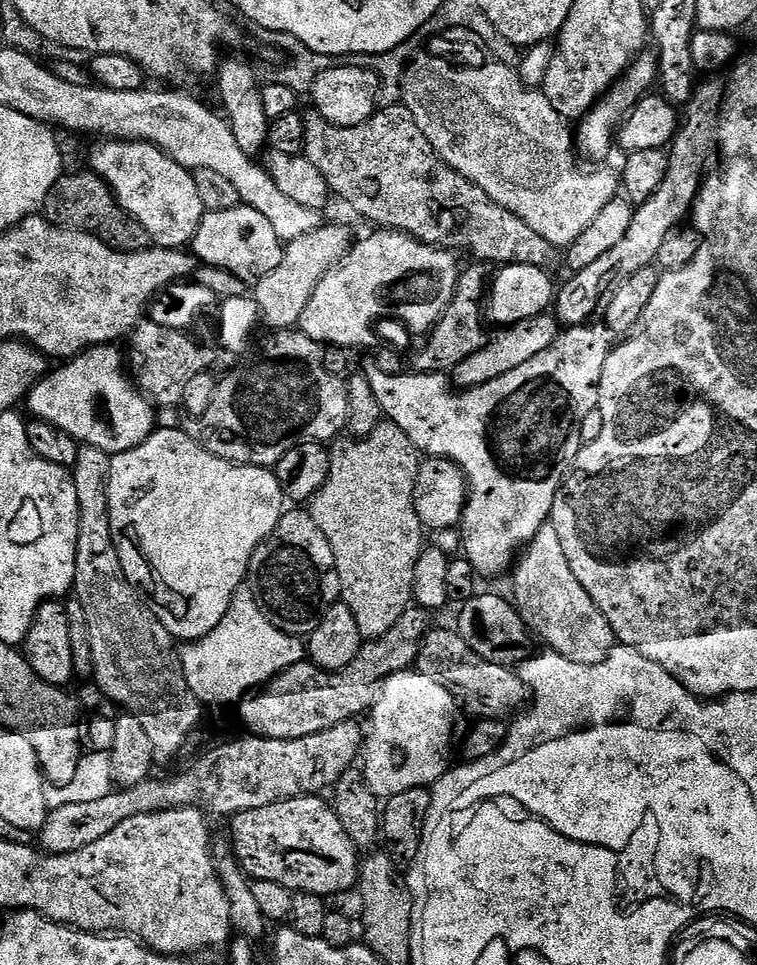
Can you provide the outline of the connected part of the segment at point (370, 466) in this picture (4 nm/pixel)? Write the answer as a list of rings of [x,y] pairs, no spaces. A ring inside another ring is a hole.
[[[382,422],[366,437],[347,439],[331,445],[328,477],[322,490],[310,501],[310,515],[318,530],[326,534],[330,550],[334,550],[342,603],[354,614],[354,622],[358,622],[365,641],[373,641],[383,638],[414,600],[416,567],[426,547],[426,529],[414,506],[422,454],[398,426],[387,422]]]

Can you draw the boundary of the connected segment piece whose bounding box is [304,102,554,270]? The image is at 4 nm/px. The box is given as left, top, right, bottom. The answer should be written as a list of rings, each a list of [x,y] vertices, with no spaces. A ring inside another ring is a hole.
[[[403,103],[381,107],[372,119],[354,128],[339,128],[315,110],[309,113],[304,116],[304,157],[326,178],[329,193],[341,196],[358,215],[376,224],[372,226],[402,232],[456,254],[466,252],[478,262],[530,265],[537,270],[548,266],[552,245],[455,172],[430,146]]]

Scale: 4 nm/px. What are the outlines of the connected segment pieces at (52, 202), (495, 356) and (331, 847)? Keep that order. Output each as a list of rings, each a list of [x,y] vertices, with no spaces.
[[[91,170],[80,172],[77,176],[68,175],[61,175],[46,198],[42,212],[49,222],[59,228],[90,234],[119,252],[145,252],[150,247],[146,230],[142,230],[134,217],[124,213],[116,195],[108,189],[108,183],[101,176]]]
[[[545,314],[535,316],[530,320],[523,320],[517,324],[510,324],[499,329],[500,332],[491,337],[482,350],[470,354],[462,363],[454,369],[454,384],[457,389],[471,390],[480,388],[484,384],[489,384],[491,380],[502,378],[510,374],[512,370],[518,370],[518,366],[523,366],[525,362],[530,362],[530,358],[538,358],[542,350],[549,348],[560,336],[562,325],[555,315]]]
[[[299,796],[286,802],[274,802],[274,806],[262,806],[262,810],[246,810],[231,817],[232,848],[240,871],[253,881],[274,882],[289,888],[294,894],[329,898],[339,892],[348,892],[357,887],[358,869],[362,863],[350,834],[342,830],[338,814],[327,799],[320,796]]]

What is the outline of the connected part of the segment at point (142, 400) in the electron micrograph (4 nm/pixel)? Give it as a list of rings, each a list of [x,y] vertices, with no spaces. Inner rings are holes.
[[[100,344],[97,348],[89,348],[79,356],[61,363],[60,369],[49,371],[43,380],[39,380],[28,394],[26,407],[33,412],[35,419],[42,424],[54,426],[60,432],[80,441],[81,445],[97,448],[109,454],[133,452],[152,437],[157,431],[156,412],[153,401],[141,392],[134,383],[133,377],[124,373],[124,360],[116,346]]]

